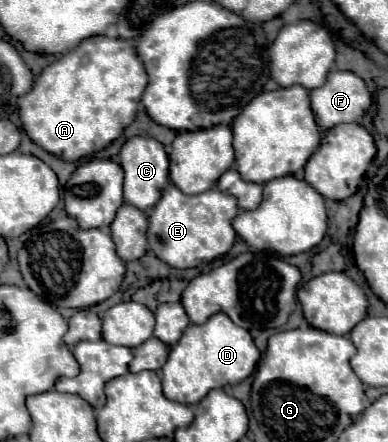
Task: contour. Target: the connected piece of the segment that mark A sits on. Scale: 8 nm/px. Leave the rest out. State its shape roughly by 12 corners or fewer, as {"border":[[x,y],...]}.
{"border":[[89,37],[17,101],[33,143],[79,161],[133,123],[149,77]]}

